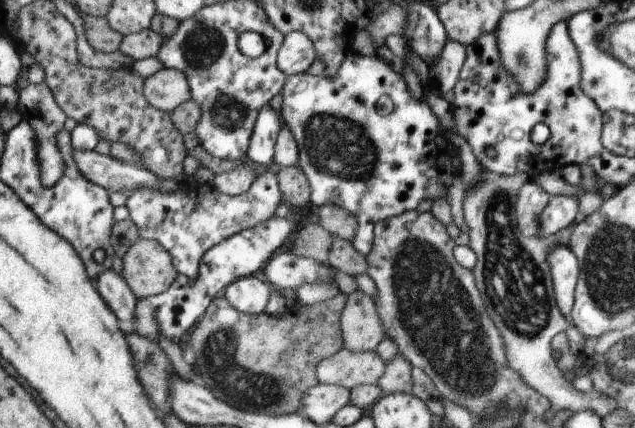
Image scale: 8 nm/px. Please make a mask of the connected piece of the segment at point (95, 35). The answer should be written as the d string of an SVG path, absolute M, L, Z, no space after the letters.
M84 16L87 39L96 49L104 53L120 50L123 35L114 31L106 16Z

